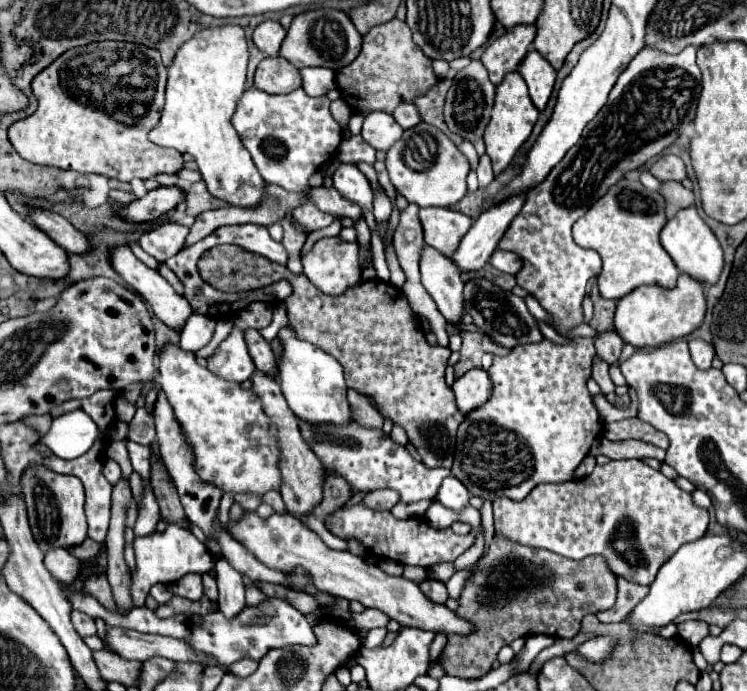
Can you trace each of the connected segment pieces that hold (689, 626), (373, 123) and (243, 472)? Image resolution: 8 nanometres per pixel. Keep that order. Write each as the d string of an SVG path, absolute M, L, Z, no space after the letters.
M689 620L689 622L683 622L683 624L677 624L677 634L685 642L689 642L689 646L697 646L709 634L709 630L707 630L705 622Z
M371 112L365 116L361 136L375 150L387 152L403 136L403 128L395 122L391 114Z
M163 344L159 350L159 384L167 394L169 404L173 406L177 422L183 426L183 432L187 434L187 442L191 442L195 450L195 462L197 470L203 480L215 482L223 488L223 492L257 492L265 494L267 490L279 490L281 474L277 468L279 456L275 438L269 432L269 418L265 418L263 406L259 398L251 390L239 388L235 382L227 382L211 370L197 364L197 356L193 352L187 352L179 348L179 344Z

